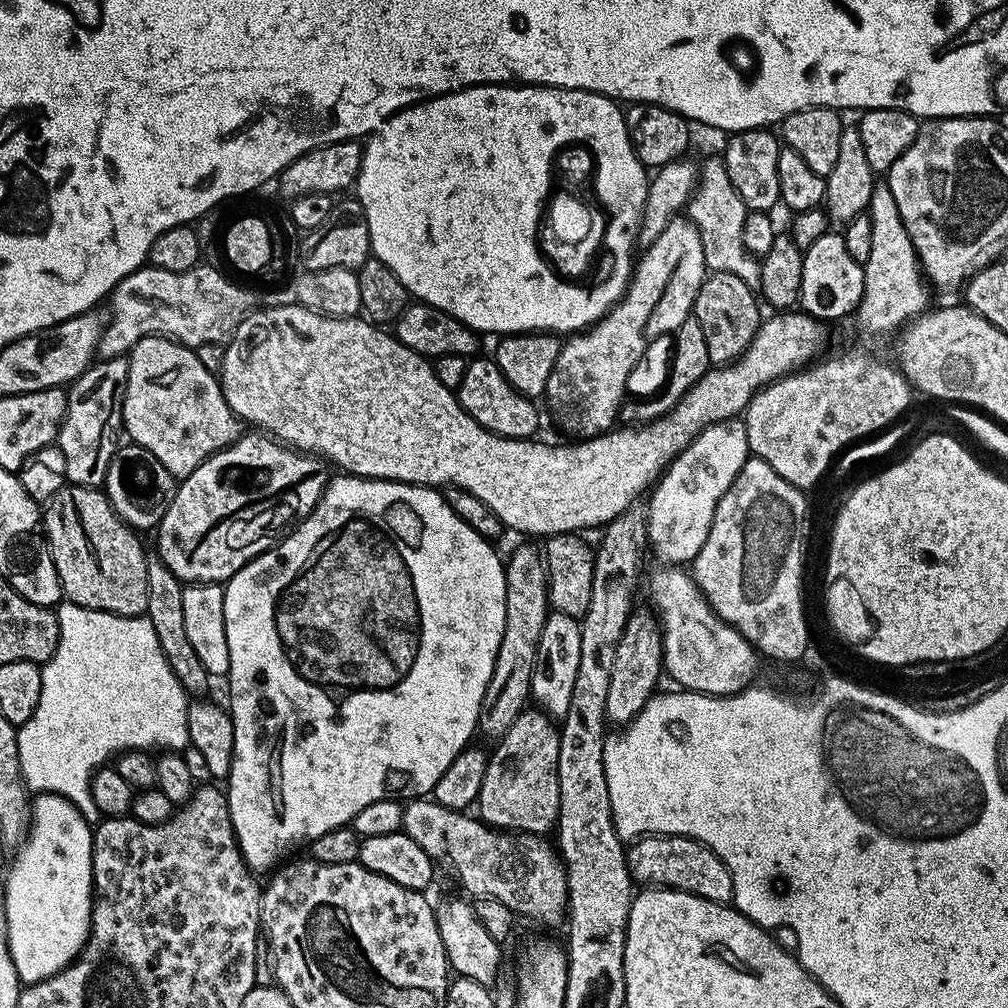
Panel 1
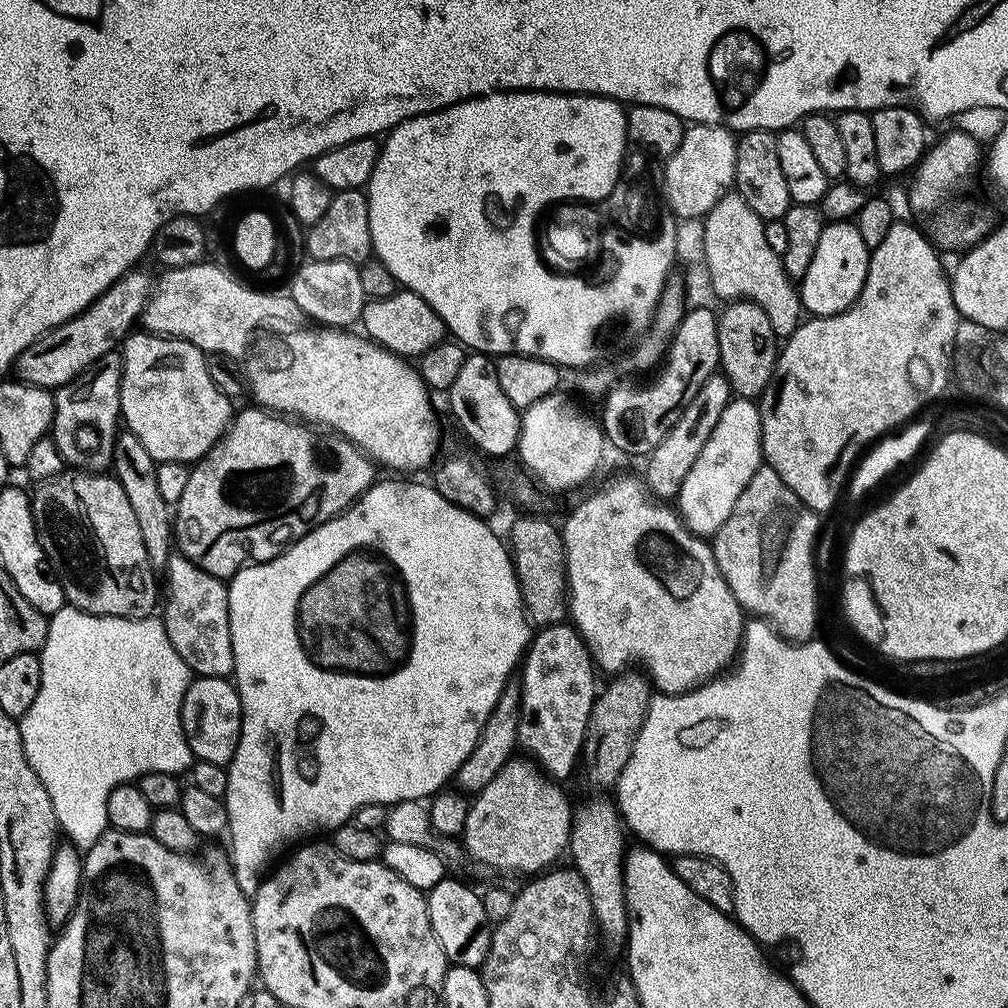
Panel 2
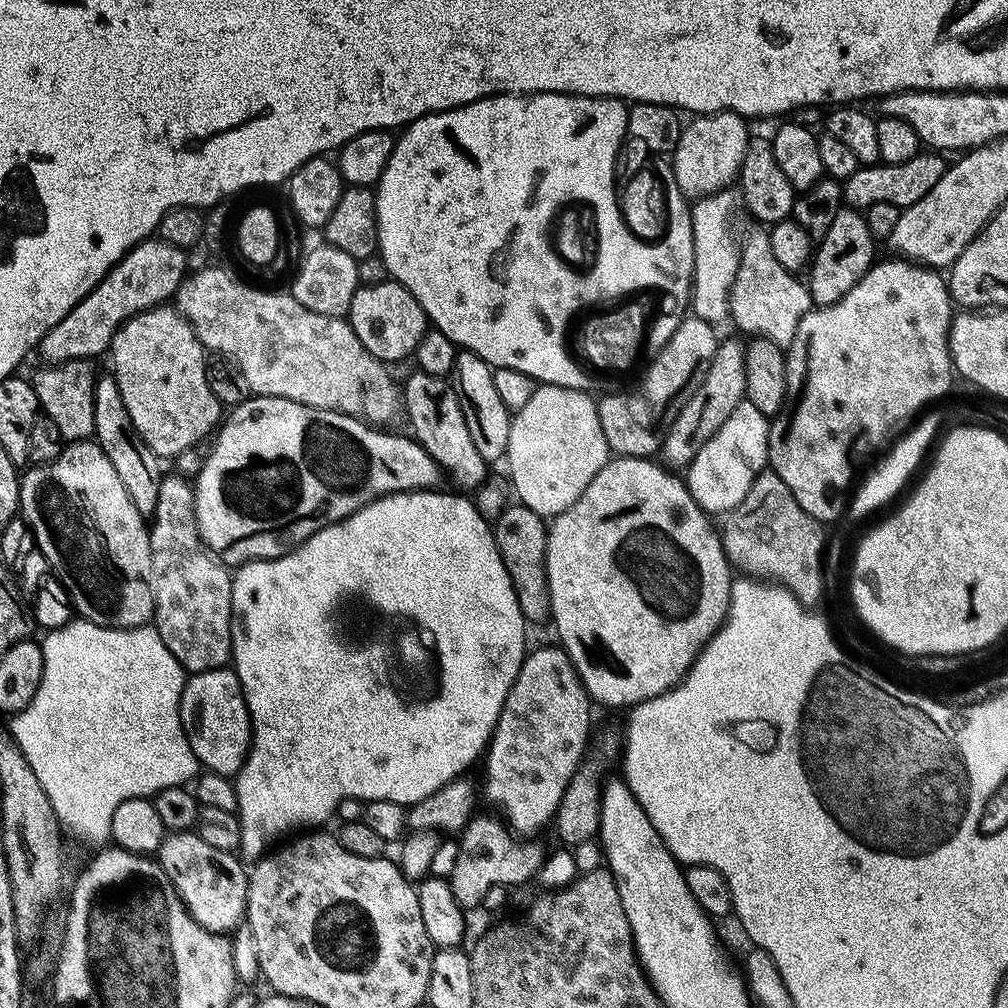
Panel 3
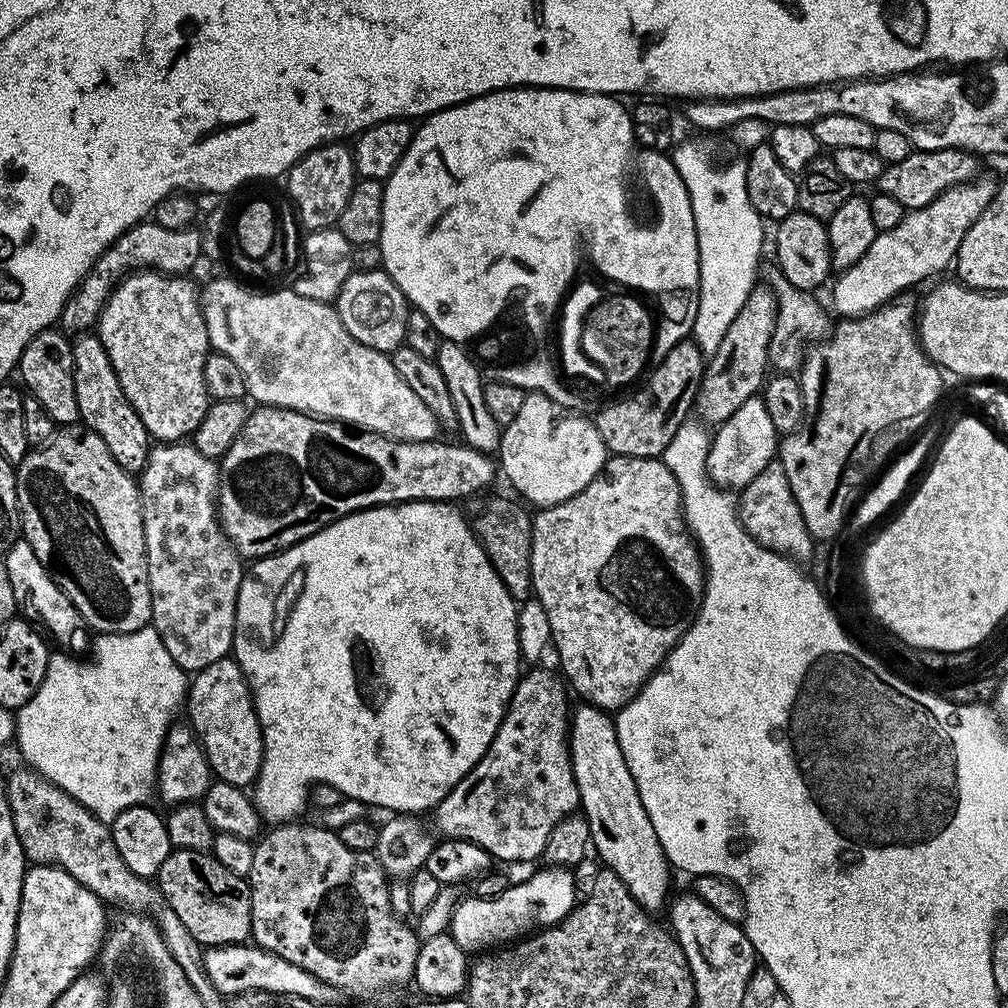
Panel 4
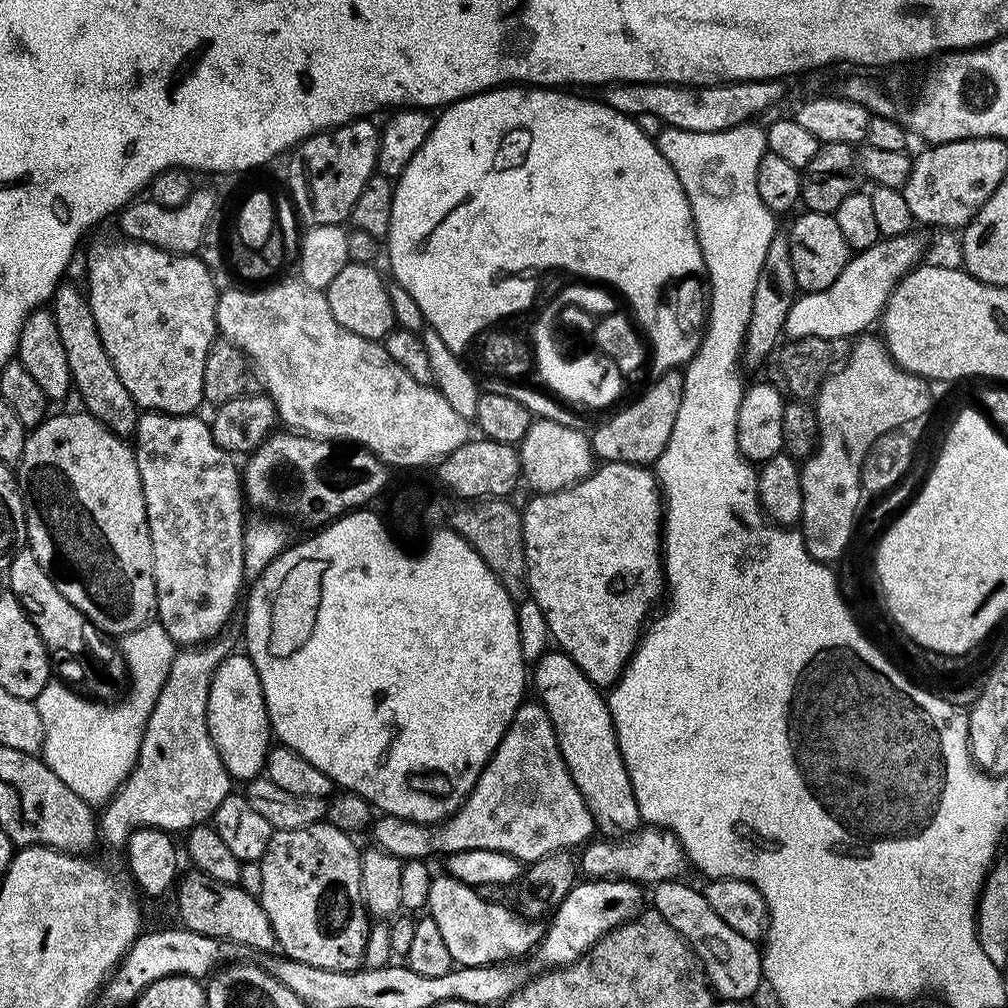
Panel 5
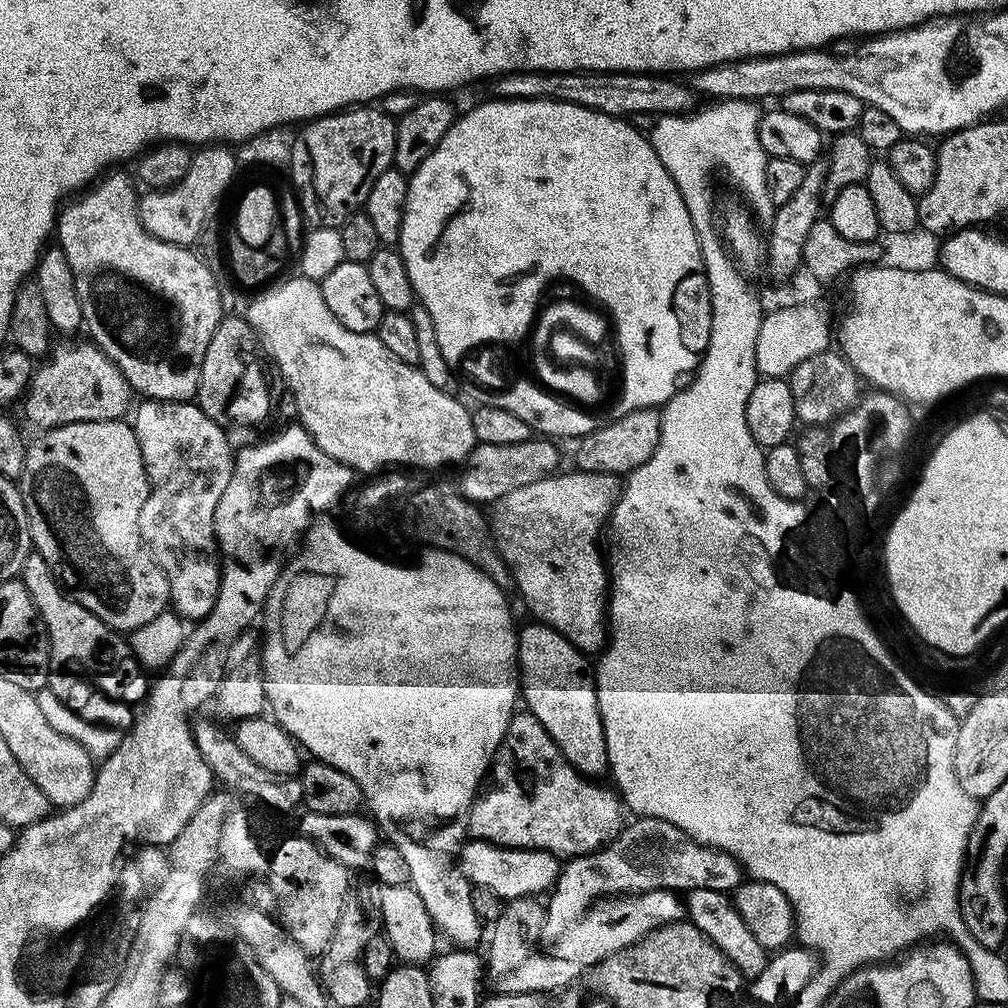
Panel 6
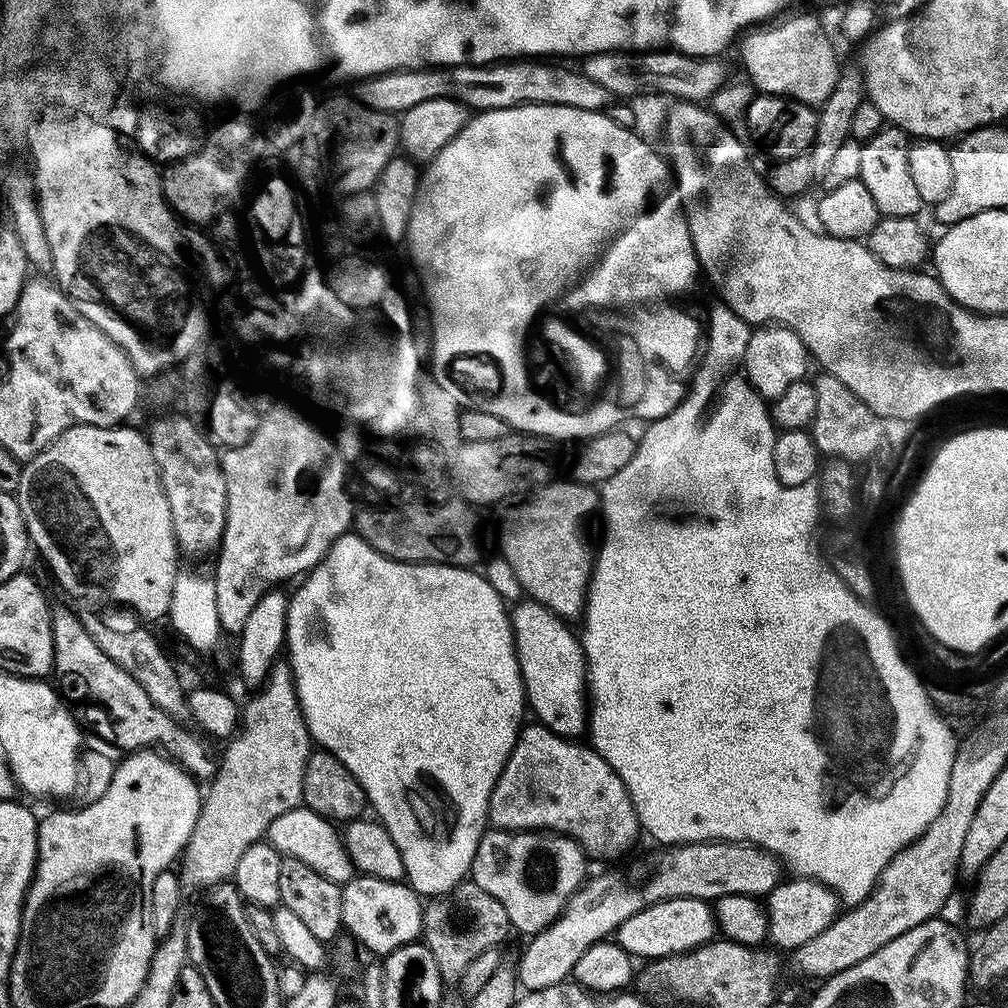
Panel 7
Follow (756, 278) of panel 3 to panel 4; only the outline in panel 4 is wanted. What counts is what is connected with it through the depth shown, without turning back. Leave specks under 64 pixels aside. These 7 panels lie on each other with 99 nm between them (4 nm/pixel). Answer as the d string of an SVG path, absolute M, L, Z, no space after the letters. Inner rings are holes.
M775 266L769 268L766 283L776 296L776 325L768 347L768 363L777 373L796 374L804 366L804 354L809 345L829 335L829 313L826 308L824 313L823 306L815 300L812 292L798 290L798 286L790 286L790 282L786 282L779 268Z

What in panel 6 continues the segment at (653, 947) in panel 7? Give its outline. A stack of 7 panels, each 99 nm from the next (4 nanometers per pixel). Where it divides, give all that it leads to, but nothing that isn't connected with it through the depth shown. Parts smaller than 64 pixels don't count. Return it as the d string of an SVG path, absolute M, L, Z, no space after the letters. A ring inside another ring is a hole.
M652 890L650 892L637 892L635 896L605 898L593 904L573 928L569 928L559 940L551 945L552 952L546 953L545 956L533 954L530 958L526 958L526 962L522 962L522 966L518 966L518 970L502 977L503 991L508 994L511 992L549 994L548 992L556 991L556 993L559 993L564 990L559 990L559 988L574 983L583 972L591 973L596 965L601 964L602 961L610 958L614 953L639 944L642 938L646 938L654 930L658 930L667 924L677 923L684 915L685 905L682 903L681 897L670 890Z

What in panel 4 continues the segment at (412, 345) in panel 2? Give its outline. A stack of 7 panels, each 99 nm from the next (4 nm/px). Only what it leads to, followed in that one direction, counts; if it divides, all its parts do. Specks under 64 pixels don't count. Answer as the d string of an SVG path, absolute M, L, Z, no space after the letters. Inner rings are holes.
M353 270L346 282L342 282L342 290L338 290L334 307L342 326L350 330L350 338L362 342L362 346L370 346L370 350L391 354L399 344L404 343L410 305L387 272Z

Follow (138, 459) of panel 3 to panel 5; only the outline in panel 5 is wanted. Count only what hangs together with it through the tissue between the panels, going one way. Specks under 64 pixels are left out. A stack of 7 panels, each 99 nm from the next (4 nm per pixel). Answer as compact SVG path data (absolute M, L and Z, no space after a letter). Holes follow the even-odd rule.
M61 282L50 301L50 311L58 326L58 338L62 338L62 350L66 350L66 362L70 362L70 374L75 395L80 395L83 411L92 415L102 426L106 426L116 436L131 437L136 430L138 409L130 398L130 390L122 386L114 362L98 338L98 325L94 323L94 314L88 305L85 291L76 284Z

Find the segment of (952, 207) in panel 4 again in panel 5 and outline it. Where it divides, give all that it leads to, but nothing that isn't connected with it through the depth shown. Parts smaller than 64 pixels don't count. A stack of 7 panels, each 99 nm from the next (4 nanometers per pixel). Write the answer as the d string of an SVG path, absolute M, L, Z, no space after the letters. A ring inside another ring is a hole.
M916 235L886 236L877 240L874 246L859 249L848 261L846 270L842 270L842 274L838 274L838 278L834 278L834 286L826 286L826 290L797 295L796 300L790 306L790 314L786 314L783 335L792 340L801 340L811 336L823 340L848 340L867 333L871 329L868 327L875 320L877 323L881 319L884 308L888 305L892 292L896 289L897 282L921 263L926 244Z

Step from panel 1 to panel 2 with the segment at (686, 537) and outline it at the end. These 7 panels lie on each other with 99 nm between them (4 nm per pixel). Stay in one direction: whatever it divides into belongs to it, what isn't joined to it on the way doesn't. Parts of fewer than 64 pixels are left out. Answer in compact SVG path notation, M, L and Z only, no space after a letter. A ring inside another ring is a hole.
M733 398L728 401L726 410L722 410L722 418L718 418L714 434L706 438L706 446L702 446L698 462L690 466L690 474L686 474L686 482L682 482L678 493L679 511L685 517L692 516L692 531L697 534L719 533L732 513L734 502L761 467L760 405L756 400Z

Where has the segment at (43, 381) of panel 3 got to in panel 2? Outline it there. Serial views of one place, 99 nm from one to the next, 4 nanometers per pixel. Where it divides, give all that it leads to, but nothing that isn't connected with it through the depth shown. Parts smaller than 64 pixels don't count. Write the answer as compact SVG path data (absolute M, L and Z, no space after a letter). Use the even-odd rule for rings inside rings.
M113 350L107 352L102 358L98 358L88 367L85 372L68 384L55 389L54 418L50 429L50 437L56 444L57 451L65 465L76 470L86 472L107 473L112 468L112 455L116 449L116 438L122 428L122 417L120 414L120 383L122 382L121 353Z

